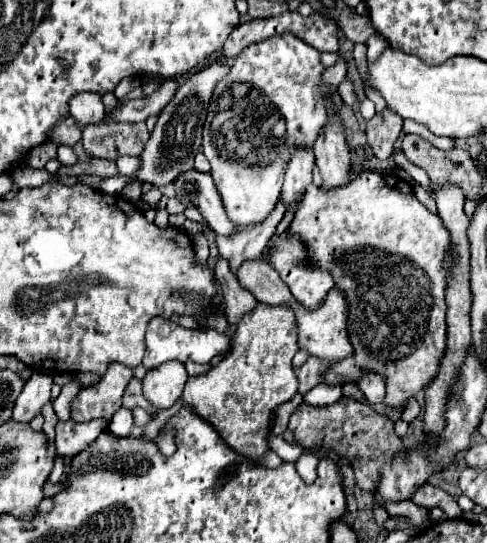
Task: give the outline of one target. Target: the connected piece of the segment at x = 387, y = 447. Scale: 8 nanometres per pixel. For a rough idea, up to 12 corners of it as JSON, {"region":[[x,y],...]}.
{"region":[[342,398],[300,404],[288,428],[306,450],[346,456],[378,488],[384,458],[406,452],[394,422]]}

